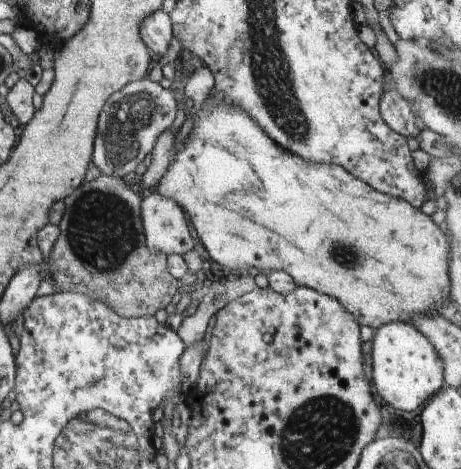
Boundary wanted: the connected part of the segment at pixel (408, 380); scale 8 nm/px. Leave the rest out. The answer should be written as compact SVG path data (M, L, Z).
M394 321L375 329L372 338L372 384L379 400L399 410L415 410L443 388L445 372L434 346L413 324Z

